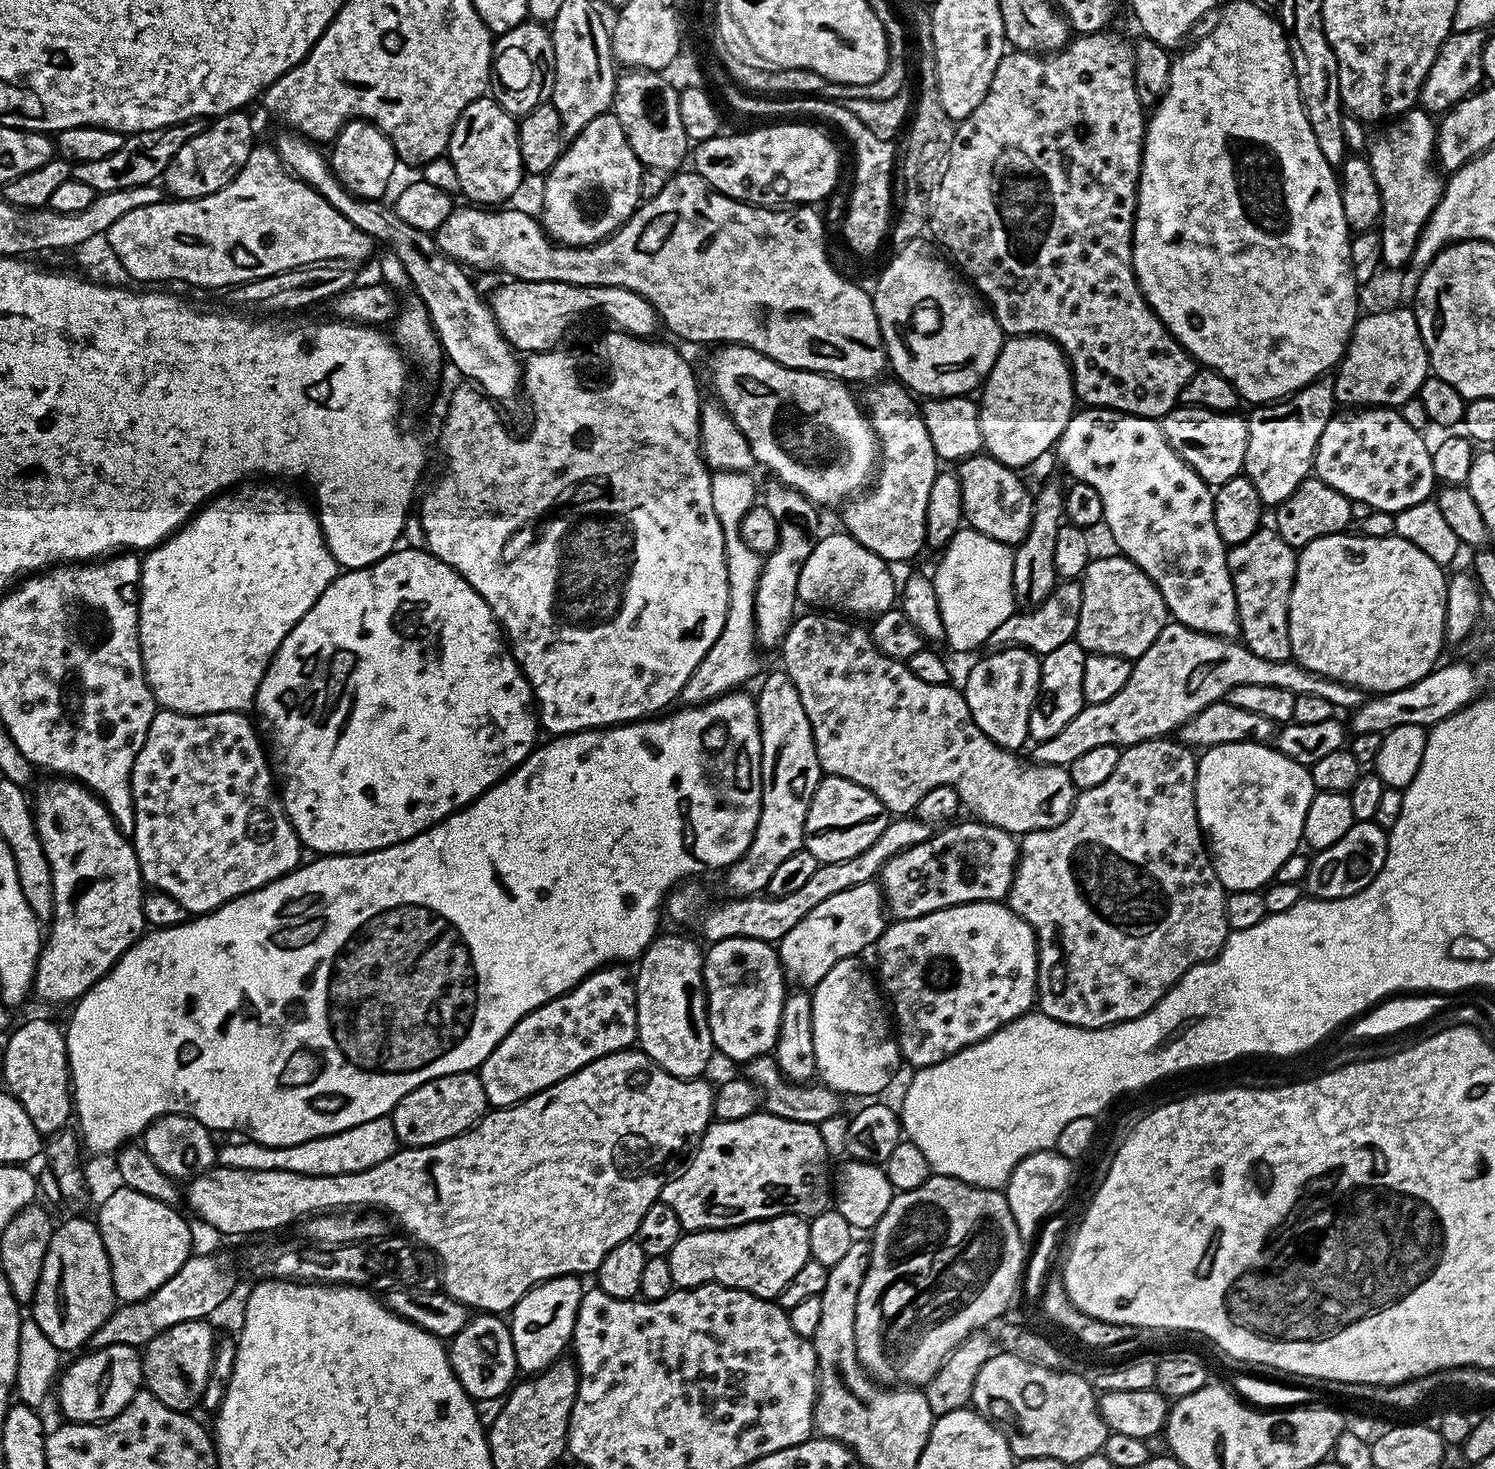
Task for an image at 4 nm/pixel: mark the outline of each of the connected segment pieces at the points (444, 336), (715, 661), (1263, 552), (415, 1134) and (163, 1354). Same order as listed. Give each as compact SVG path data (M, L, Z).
M280 130L274 141L274 147L284 167L296 179L306 182L346 222L354 222L362 234L371 236L373 241L389 244L391 251L402 262L406 270L411 287L415 295L426 306L428 321L436 331L440 340L441 353L465 376L465 381L471 382L479 391L483 392L489 400L512 400L522 392L522 360L512 343L505 340L500 333L491 305L482 297L478 289L472 285L472 280L467 276L461 265L454 260L449 260L443 250L437 246L433 233L414 230L407 222L398 218L395 207L384 205L384 202L364 200L352 192L346 191L342 182L330 170L330 160L327 155L319 152L313 141L307 140L299 132Z
M712 472L712 493L714 494L714 514L722 522L724 549L726 550L726 570L728 571L728 613L722 626L722 634L706 650L706 658L698 662L698 670L686 678L678 700L681 705L695 706L708 700L716 700L727 692L739 689L760 668L756 657L756 591L758 578L764 569L761 553L750 550L740 533L746 515L758 500L758 484L751 480L748 472Z
M1262 526L1246 542L1231 545L1227 549L1228 569L1232 575L1232 584L1236 587L1236 605L1240 611L1240 636L1245 648L1249 648L1258 658L1282 662L1292 655L1290 646L1290 626L1288 625L1288 607L1290 590L1296 577L1297 549L1291 548L1276 532L1275 527Z
M475 1071L459 1072L458 1074L446 1074L442 1078L434 1078L414 1090L410 1090L410 1094L406 1094L396 1103L396 1107L390 1113L390 1119L394 1126L396 1139L401 1145L409 1148L421 1148L427 1144L437 1144L443 1140L449 1140L476 1127L484 1119L489 1108L490 1105L482 1090L479 1075Z
M207 1319L178 1322L162 1334L158 1334L143 1349L143 1383L166 1406L179 1412L188 1412L199 1405L211 1376L213 1356L218 1345L218 1336L212 1333Z

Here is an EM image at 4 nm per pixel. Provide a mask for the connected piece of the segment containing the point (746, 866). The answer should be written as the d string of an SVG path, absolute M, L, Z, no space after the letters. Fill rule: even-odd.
M783 670L772 672L764 680L760 688L760 696L755 697L756 713L760 719L760 741L762 754L760 755L760 817L758 826L754 830L754 838L750 846L742 854L740 860L735 860L723 873L724 884L729 888L733 897L754 896L763 893L768 887L770 878L790 858L790 854L801 851L804 846L804 827L806 814L810 810L810 802L814 798L814 790L822 779L818 754L812 737L812 727L806 718L806 710L802 706L802 698L798 698L798 690L794 682Z

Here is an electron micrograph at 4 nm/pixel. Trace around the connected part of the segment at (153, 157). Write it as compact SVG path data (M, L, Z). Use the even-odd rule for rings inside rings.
M187 120L169 128L133 132L125 138L119 150L114 150L114 154L110 154L110 158L98 158L95 162L73 164L72 179L86 182L86 186L90 186L90 190L94 190L97 194L156 184L163 177L166 166L170 166L174 154L178 154L178 150L182 150L182 146L186 146L190 138L203 132L205 127L204 120Z

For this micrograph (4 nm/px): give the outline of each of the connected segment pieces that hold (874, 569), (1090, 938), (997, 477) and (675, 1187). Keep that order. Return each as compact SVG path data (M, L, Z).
M827 533L817 541L799 572L797 597L801 603L818 606L820 610L877 616L893 607L898 598L898 584L889 568L887 561L866 550L848 533Z
M1157 738L1127 745L1120 753L1118 766L1114 766L1110 778L1106 778L1106 782L1102 782L1102 786L1090 786L1089 788L1077 791L1076 801L1070 810L1070 818L1066 818L1066 822L1062 822L1062 826L1054 826L1050 830L1026 832L1019 837L1020 859L1016 862L1016 873L1012 879L1012 885L1008 891L1006 903L1009 908L1014 910L1014 914L1018 914L1031 926L1036 935L1036 949L1040 952L1038 954L1038 974L1036 975L1036 1004L1043 1015L1054 1018L1063 1024L1074 1026L1075 1028L1108 1028L1112 1024L1121 1024L1127 1020L1133 1020L1142 1014L1146 1014L1151 1008L1154 1008L1156 1003L1158 1003L1195 964L1205 964L1207 960L1213 960L1213 958L1219 956L1221 950L1224 949L1224 944L1228 941L1228 933L1230 931L1228 923L1226 922L1226 902L1224 901L1226 889L1222 886L1222 882L1218 878L1216 867L1212 865L1212 858L1206 847L1206 837L1204 833L1200 831L1200 823L1198 822L1198 814L1196 813L1197 759L1197 753L1193 751L1193 749L1181 744L1179 739L1176 738Z
M981 454L959 461L962 510L967 527L1009 546L1021 544L1032 522L1033 493L1020 481L1021 473L992 456Z
M757 1110L751 1116L708 1125L687 1161L684 1173L673 1175L660 1191L659 1203L670 1206L678 1214L678 1222L684 1232L705 1232L711 1228L733 1228L755 1220L769 1220L775 1216L803 1216L811 1218L829 1211L830 1157L819 1134L817 1125L806 1122L790 1122L786 1118L771 1116Z

